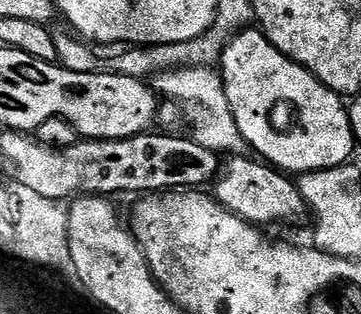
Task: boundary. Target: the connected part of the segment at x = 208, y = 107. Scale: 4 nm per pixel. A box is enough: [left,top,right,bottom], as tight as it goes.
[153,67,252,157]

